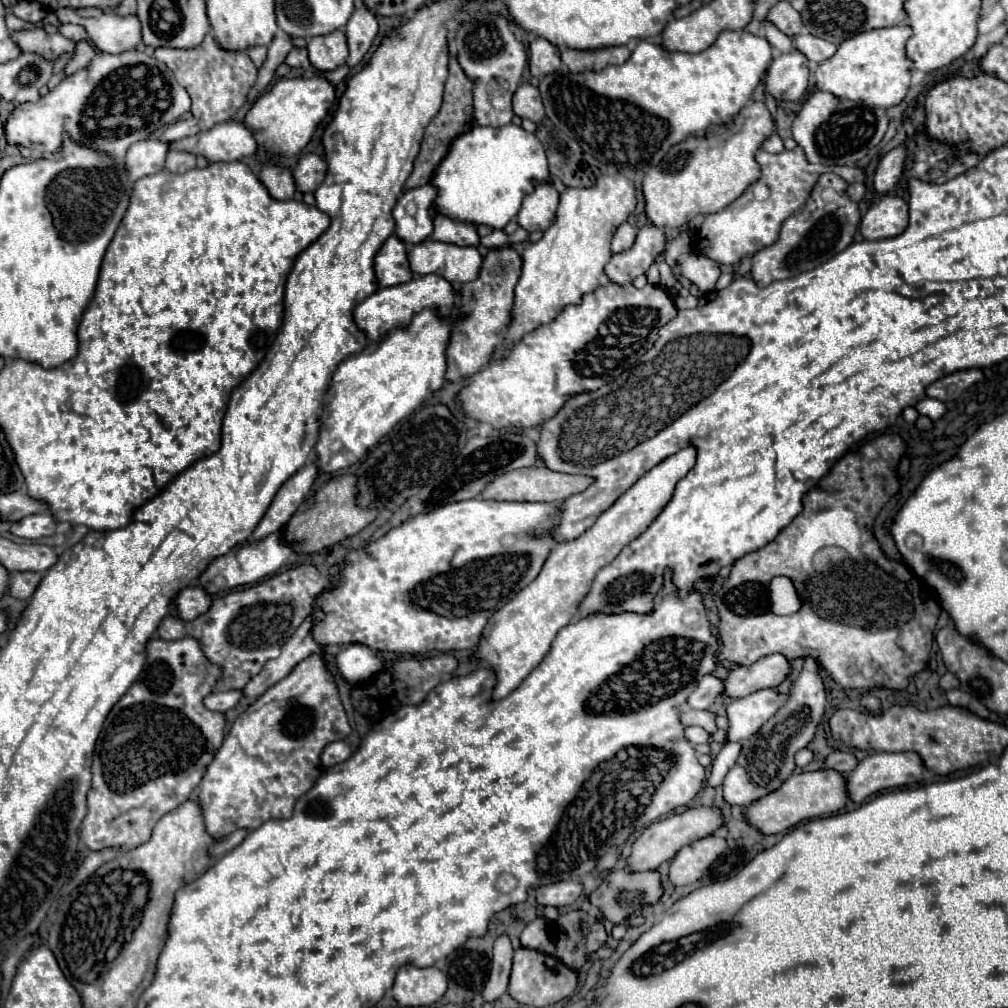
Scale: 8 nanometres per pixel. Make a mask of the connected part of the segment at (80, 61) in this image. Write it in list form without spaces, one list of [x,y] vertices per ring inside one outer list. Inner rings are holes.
[[[78,41],[76,43],[76,57],[64,67],[64,77],[70,77],[74,71],[80,71],[82,67],[88,67],[90,61],[94,59],[96,51],[88,41]]]

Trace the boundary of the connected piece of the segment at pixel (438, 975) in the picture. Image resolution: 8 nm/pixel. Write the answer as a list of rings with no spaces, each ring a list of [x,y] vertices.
[[[406,965],[398,969],[398,975],[394,979],[394,987],[392,987],[392,997],[402,1005],[402,1007],[426,1007],[436,1003],[446,991],[446,975],[436,969],[436,967],[414,967],[414,965]]]

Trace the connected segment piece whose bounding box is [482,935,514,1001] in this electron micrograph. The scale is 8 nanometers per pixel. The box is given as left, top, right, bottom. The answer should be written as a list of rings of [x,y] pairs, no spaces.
[[[500,935],[494,943],[494,959],[492,959],[492,971],[490,979],[482,991],[484,1001],[496,1001],[502,993],[508,989],[508,977],[510,977],[510,967],[512,967],[512,945],[506,935]]]

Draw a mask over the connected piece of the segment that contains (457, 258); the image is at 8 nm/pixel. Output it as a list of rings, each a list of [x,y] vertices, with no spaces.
[[[426,239],[408,251],[408,263],[416,275],[436,273],[450,283],[468,283],[478,279],[482,257],[474,247]]]

